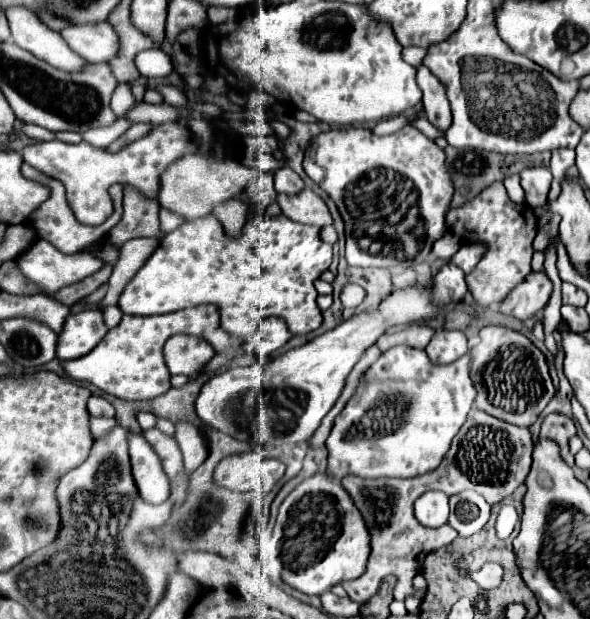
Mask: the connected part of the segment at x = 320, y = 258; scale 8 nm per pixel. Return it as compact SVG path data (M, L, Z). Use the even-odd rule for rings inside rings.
M266 214L248 218L242 236L238 238L228 238L222 230L222 224L214 216L186 222L160 240L156 252L148 258L148 262L140 268L140 272L126 284L124 292L120 294L118 308L122 310L122 314L130 316L158 316L200 304L214 304L218 306L220 312L220 326L226 332L242 340L252 334L248 340L242 342L242 354L268 358L272 352L276 352L290 340L290 332L306 334L322 324L322 312L316 304L318 292L314 288L314 282L320 278L322 272L330 268L332 246L324 244L318 232L320 232L318 228L306 224L294 224L286 216L270 218Z

